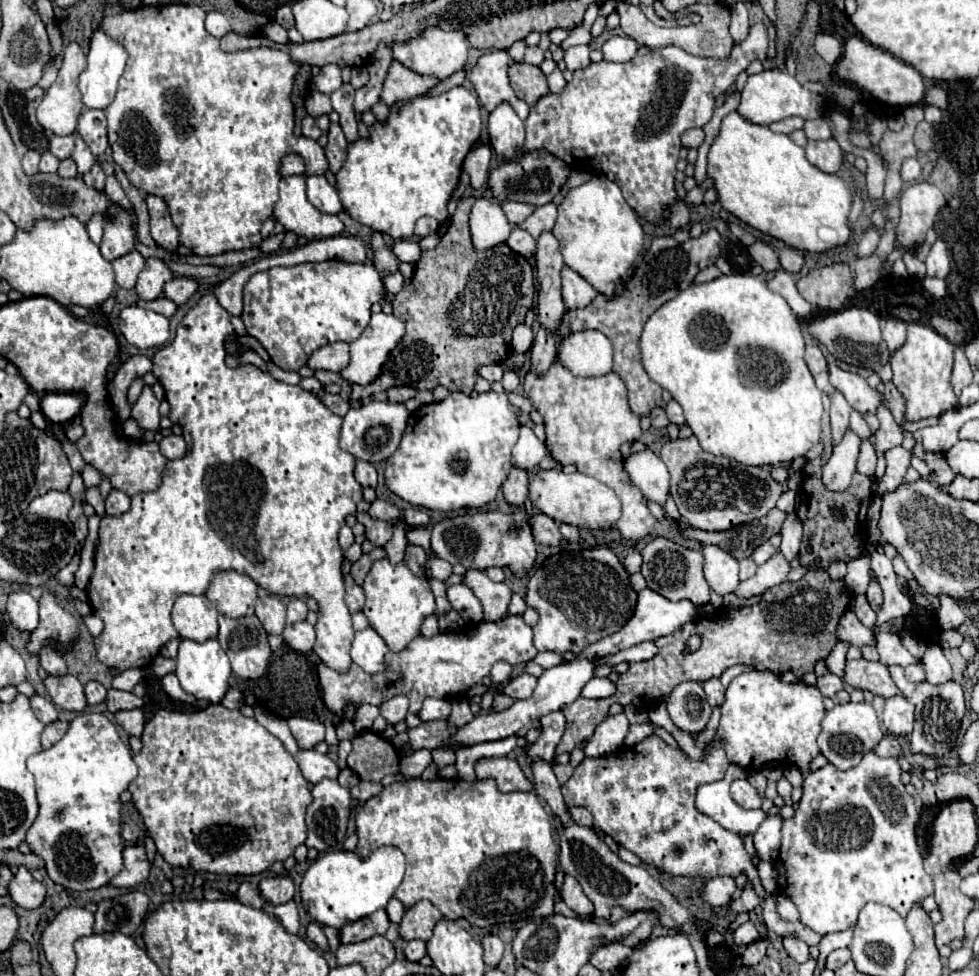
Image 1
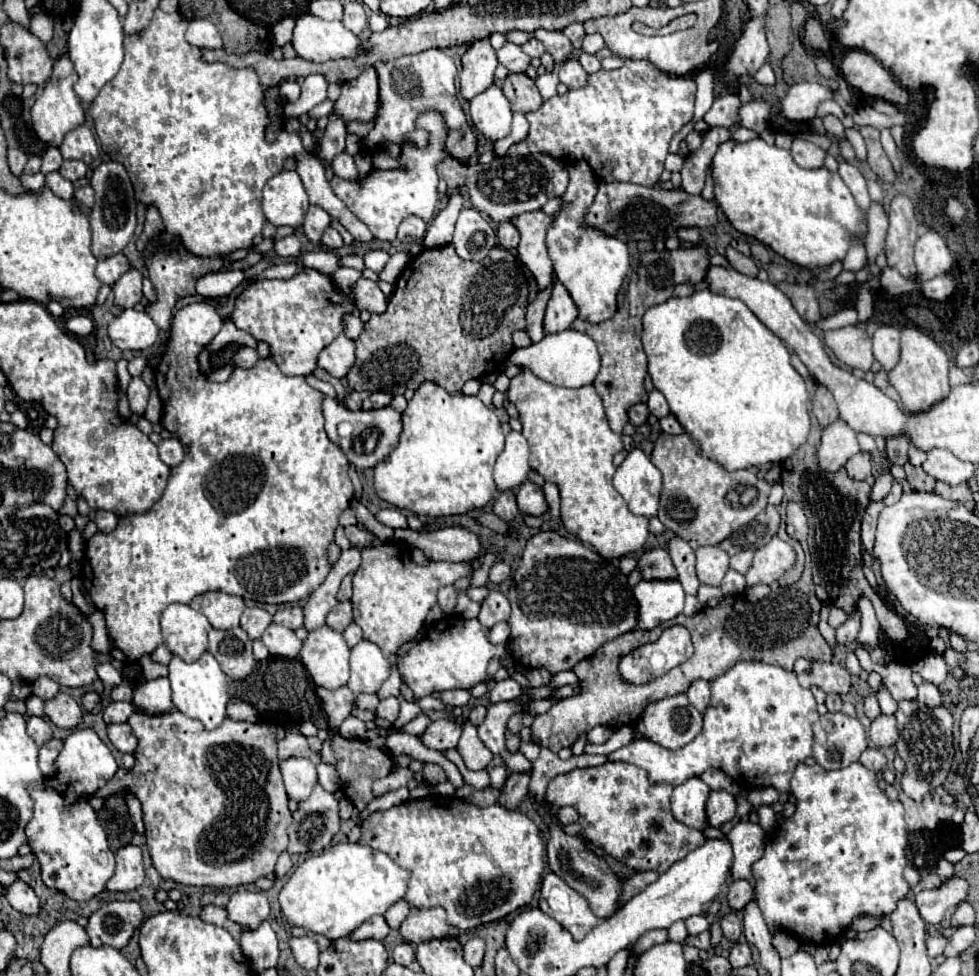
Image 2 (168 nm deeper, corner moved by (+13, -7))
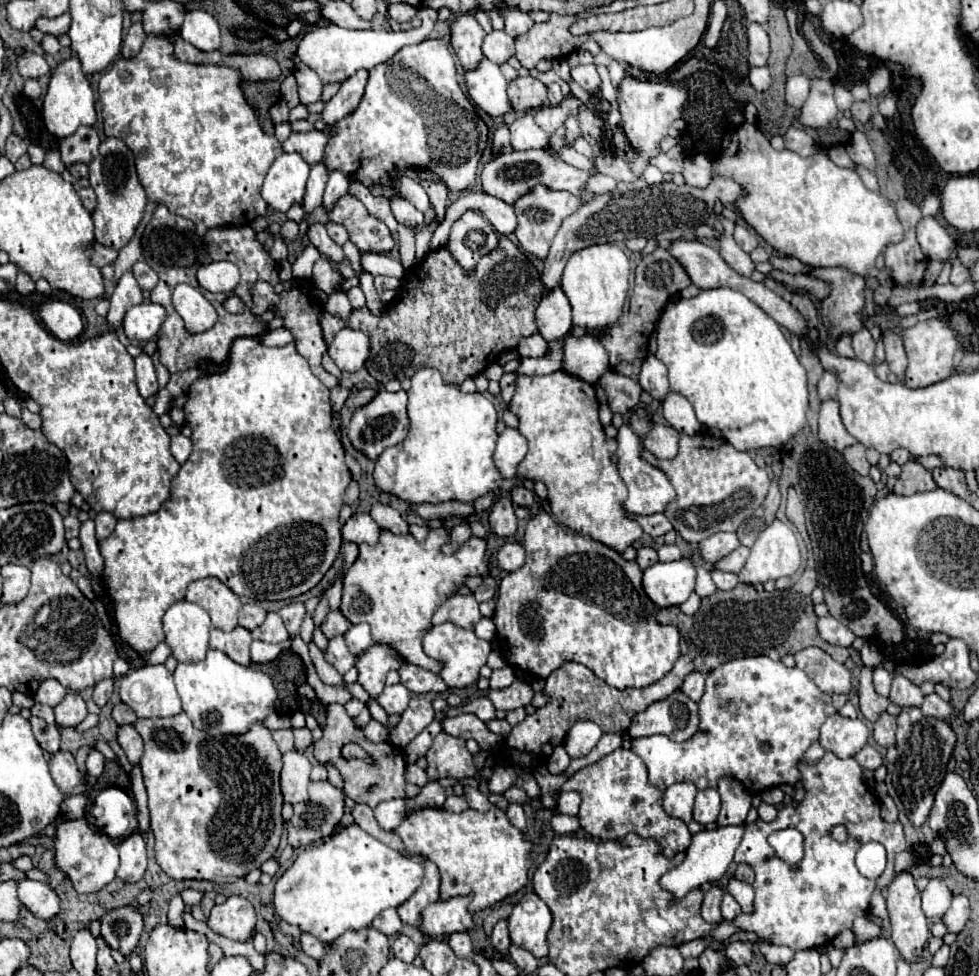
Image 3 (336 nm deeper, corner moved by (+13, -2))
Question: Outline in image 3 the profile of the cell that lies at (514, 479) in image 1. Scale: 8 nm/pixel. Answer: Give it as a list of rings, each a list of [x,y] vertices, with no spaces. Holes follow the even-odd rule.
[[[501,496],[495,500],[495,504],[491,506],[489,524],[491,524],[491,530],[501,538],[515,534],[517,516],[515,516],[515,508],[513,508],[513,502],[509,496]]]

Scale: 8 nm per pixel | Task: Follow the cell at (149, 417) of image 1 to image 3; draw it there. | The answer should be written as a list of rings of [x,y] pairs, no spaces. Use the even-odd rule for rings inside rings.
[[[139,354],[135,358],[135,382],[139,388],[139,394],[143,398],[151,398],[157,394],[157,376],[155,376],[155,368],[153,368],[153,360],[151,356]]]

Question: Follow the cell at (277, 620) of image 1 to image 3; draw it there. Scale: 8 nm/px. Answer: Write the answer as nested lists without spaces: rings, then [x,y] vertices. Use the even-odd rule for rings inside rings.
[[[245,604],[241,610],[239,610],[239,626],[247,628],[247,630],[255,630],[257,626],[263,624],[267,612],[257,606],[257,604]]]

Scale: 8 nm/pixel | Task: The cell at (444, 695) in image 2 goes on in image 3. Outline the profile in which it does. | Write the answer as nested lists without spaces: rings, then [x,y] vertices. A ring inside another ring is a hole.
[[[403,664],[399,668],[399,674],[401,682],[415,694],[441,694],[449,690],[449,686],[441,680],[439,674],[415,664]]]

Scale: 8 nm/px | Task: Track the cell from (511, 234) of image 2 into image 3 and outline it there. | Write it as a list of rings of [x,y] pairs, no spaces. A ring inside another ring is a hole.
[[[469,192],[465,196],[461,196],[457,202],[453,202],[447,212],[445,212],[445,218],[443,222],[439,224],[439,228],[435,230],[433,234],[433,240],[431,240],[431,246],[433,248],[439,248],[439,246],[445,246],[447,244],[447,236],[449,236],[449,230],[453,226],[453,222],[465,212],[465,210],[479,210],[485,214],[485,218],[495,226],[495,230],[503,236],[509,236],[515,232],[517,228],[517,218],[515,218],[515,212],[513,212],[513,206],[505,204],[503,200],[499,198],[493,198],[485,192]]]

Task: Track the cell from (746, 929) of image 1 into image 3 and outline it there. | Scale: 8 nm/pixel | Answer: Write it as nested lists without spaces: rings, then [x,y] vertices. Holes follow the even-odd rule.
[[[729,892],[723,894],[723,904],[721,904],[721,914],[723,920],[735,920],[741,914],[741,906],[733,900],[733,896]]]

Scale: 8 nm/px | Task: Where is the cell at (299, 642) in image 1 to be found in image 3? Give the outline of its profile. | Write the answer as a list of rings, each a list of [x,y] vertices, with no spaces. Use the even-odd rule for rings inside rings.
[[[269,612],[267,618],[265,618],[265,622],[261,626],[257,626],[251,632],[251,636],[255,640],[263,640],[263,642],[271,642],[271,644],[283,644],[283,642],[291,640],[287,628],[283,626],[283,620],[275,612]]]

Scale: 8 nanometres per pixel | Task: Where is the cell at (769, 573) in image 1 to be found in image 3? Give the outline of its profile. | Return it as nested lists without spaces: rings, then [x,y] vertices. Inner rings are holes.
[[[775,520],[769,524],[751,546],[747,564],[739,572],[743,584],[763,584],[767,580],[779,580],[791,576],[801,566],[801,550],[793,530]]]

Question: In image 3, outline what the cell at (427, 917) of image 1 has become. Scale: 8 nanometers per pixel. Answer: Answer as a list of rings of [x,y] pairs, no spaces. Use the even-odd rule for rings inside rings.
[[[457,896],[445,902],[433,902],[421,914],[421,934],[429,938],[449,936],[453,932],[467,932],[473,928],[473,916],[467,912],[467,904],[471,898]]]

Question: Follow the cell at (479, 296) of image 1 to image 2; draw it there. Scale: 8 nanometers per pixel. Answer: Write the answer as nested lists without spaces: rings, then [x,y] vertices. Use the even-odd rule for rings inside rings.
[[[445,245],[445,247],[435,247],[435,249],[425,249],[423,253],[419,253],[417,257],[413,257],[403,273],[399,275],[397,283],[395,283],[395,291],[393,295],[389,297],[389,305],[387,305],[387,311],[381,313],[381,315],[371,315],[371,319],[365,323],[365,329],[363,333],[359,335],[357,339],[357,361],[353,365],[353,369],[347,373],[347,381],[349,381],[349,387],[353,391],[385,391],[385,393],[391,393],[391,395],[397,395],[397,393],[405,393],[405,389],[417,389],[423,381],[431,379],[435,383],[439,383],[443,389],[447,389],[449,393],[459,393],[463,383],[469,381],[469,379],[481,379],[485,377],[487,373],[493,373],[493,371],[499,371],[503,367],[503,363],[507,361],[507,357],[511,355],[511,351],[515,349],[513,347],[513,331],[517,329],[525,329],[525,311],[527,311],[527,303],[529,303],[529,291],[527,291],[527,283],[521,275],[521,267],[519,267],[519,261],[515,257],[513,251],[509,249],[503,249],[503,247],[493,247],[491,249],[491,255],[483,261],[463,261],[457,257],[455,253],[455,247],[453,245]]]

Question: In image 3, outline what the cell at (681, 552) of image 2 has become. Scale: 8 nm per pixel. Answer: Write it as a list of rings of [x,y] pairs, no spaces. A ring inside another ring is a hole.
[[[673,544],[673,546],[661,546],[657,550],[657,554],[659,554],[661,562],[673,562],[675,558],[683,558],[683,552],[679,550],[677,544]]]

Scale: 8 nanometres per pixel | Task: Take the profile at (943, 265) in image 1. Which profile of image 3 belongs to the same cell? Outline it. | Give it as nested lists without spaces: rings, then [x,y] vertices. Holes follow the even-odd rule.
[[[923,218],[917,224],[917,242],[929,260],[949,260],[955,240],[935,218]]]

